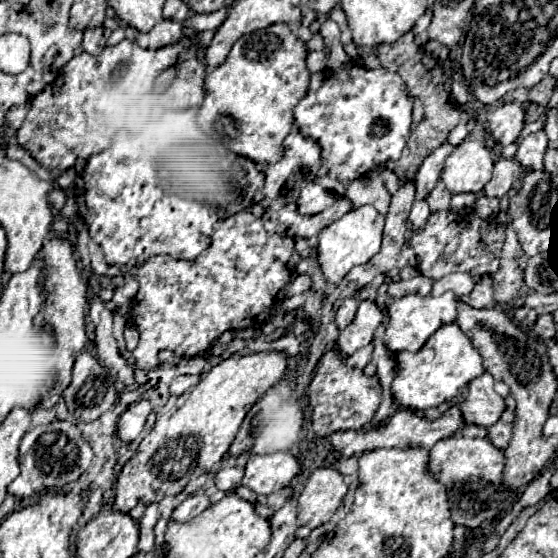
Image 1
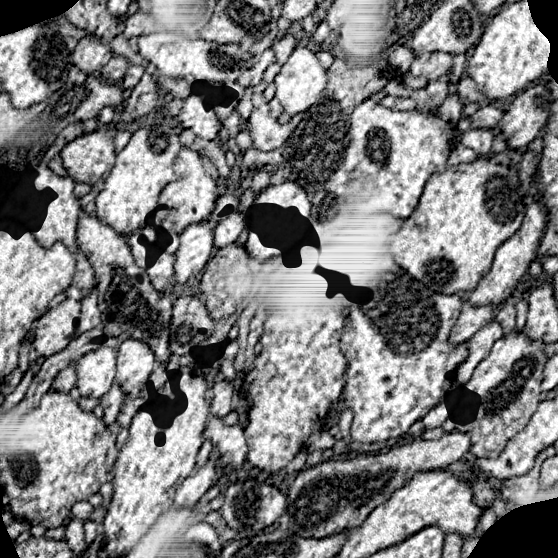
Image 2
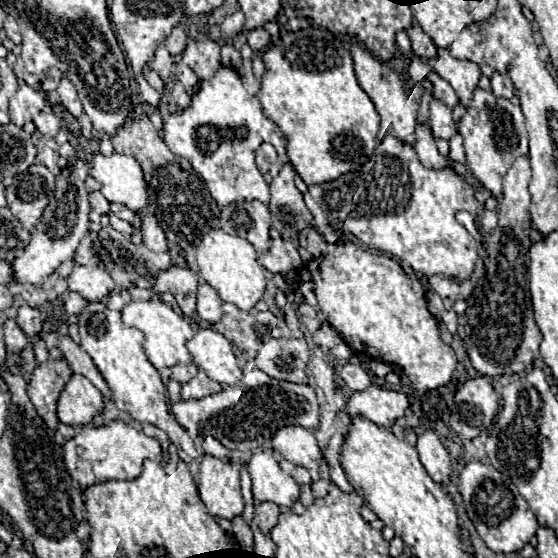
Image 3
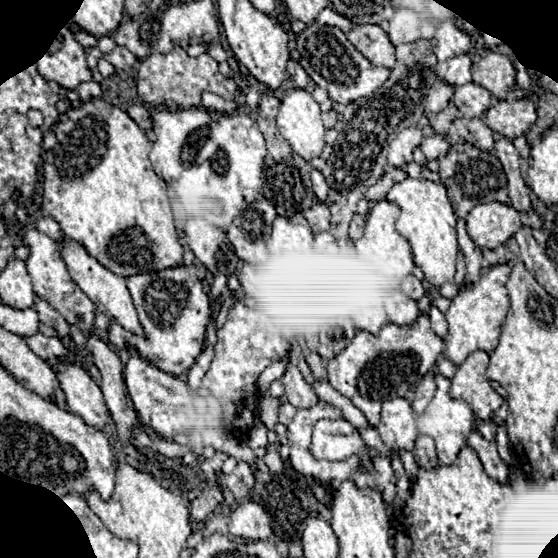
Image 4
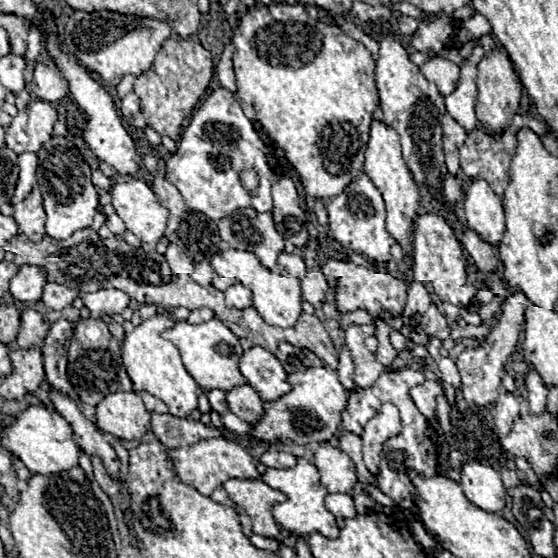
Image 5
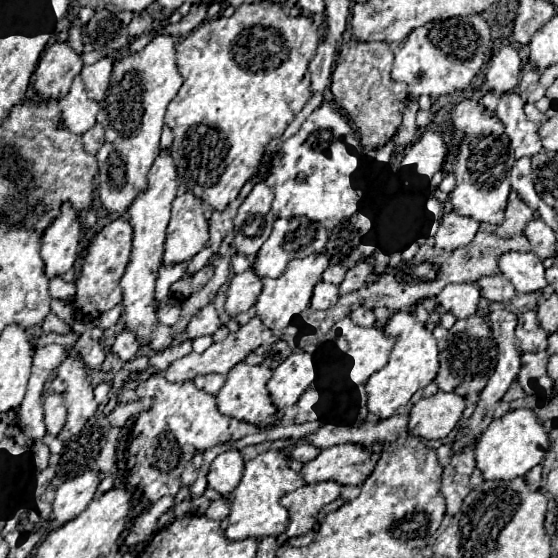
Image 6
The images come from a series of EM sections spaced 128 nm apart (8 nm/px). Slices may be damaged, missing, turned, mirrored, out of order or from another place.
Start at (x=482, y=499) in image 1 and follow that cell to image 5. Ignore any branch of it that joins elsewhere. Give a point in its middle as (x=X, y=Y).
(x=207, y=466)

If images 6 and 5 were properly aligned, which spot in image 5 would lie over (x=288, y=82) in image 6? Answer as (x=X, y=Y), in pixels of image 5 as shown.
(x=260, y=80)

